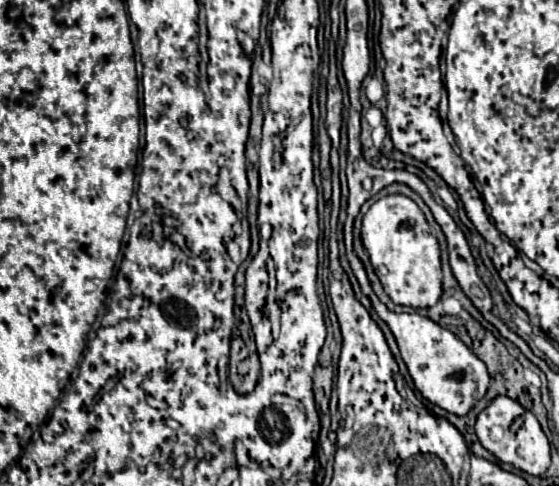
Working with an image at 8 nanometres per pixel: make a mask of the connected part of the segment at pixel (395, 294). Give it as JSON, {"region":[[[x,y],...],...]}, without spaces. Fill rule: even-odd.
{"region":[[[386,195],[382,199],[378,199],[368,213],[364,215],[362,221],[362,243],[370,255],[372,267],[384,287],[384,291],[388,293],[388,297],[396,303],[396,305],[404,305],[404,307],[414,307],[414,309],[424,309],[424,307],[434,307],[442,295],[442,267],[440,267],[440,251],[438,251],[438,241],[436,237],[430,233],[430,225],[424,217],[424,213],[420,211],[420,207],[404,197],[404,195]]]}

